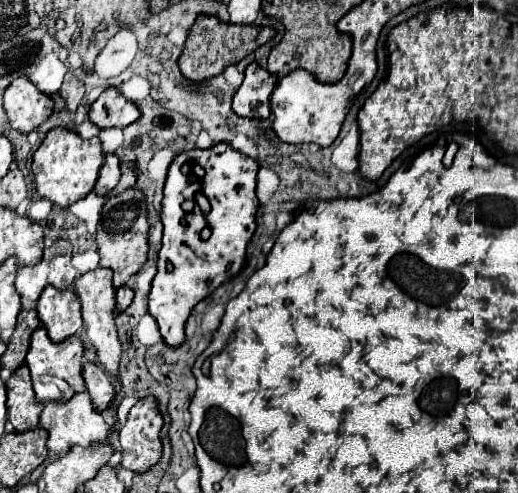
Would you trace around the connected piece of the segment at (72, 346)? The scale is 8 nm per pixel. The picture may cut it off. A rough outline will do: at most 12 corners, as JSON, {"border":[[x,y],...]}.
{"border":[[46,328],[30,336],[26,364],[32,384],[44,376],[84,392],[84,344],[70,336],[52,342]]}

